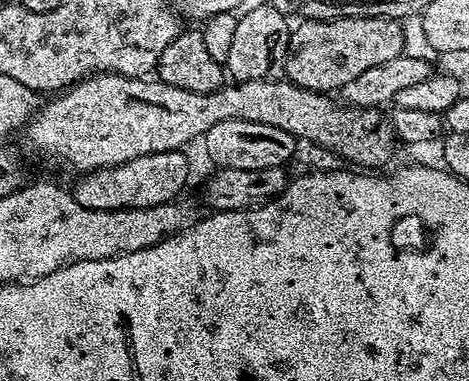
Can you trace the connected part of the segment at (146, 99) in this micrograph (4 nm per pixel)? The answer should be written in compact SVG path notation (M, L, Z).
M96 73L83 77L81 81L69 86L50 101L41 106L25 126L24 134L30 145L46 161L63 165L66 169L75 169L75 174L91 173L94 169L111 169L113 165L128 163L137 157L163 153L173 149L181 150L189 141L196 142L206 134L210 127L225 120L247 120L249 123L268 124L290 132L293 137L311 141L314 145L323 145L330 153L351 161L351 166L382 165L390 157L396 146L394 130L389 120L382 117L377 108L360 109L355 105L339 103L333 96L323 95L305 89L285 79L270 81L261 77L255 81L234 81L223 84L210 93L181 90L168 86L159 79L139 79L124 77L120 73Z

